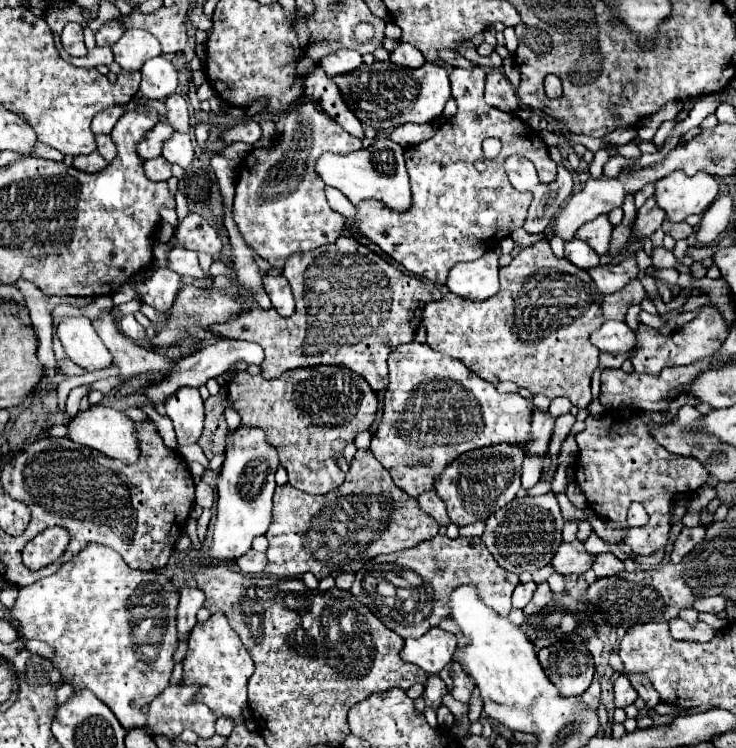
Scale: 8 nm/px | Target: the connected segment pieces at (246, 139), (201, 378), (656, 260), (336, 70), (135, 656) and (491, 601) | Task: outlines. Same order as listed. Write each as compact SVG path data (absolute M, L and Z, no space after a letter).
M245 121L245 123L239 123L231 129L227 129L221 139L225 143L235 143L235 141L243 141L243 143L251 143L255 145L259 139L261 139L261 125L257 121Z
M221 339L215 345L207 345L201 351L195 351L193 355L181 359L177 363L177 367L159 383L147 389L147 397L153 399L153 403L163 403L167 397L171 397L173 391L177 391L183 385L189 387L201 387L203 383L207 383L207 379L211 377L219 377L221 373L229 371L229 367L233 367L235 363L247 363L247 365L261 365L263 363L263 347L259 347L257 343L249 343L249 341L239 341L239 339Z
M653 247L651 261L653 261L655 271L669 269L669 267L679 267L679 259L671 251L667 251L665 247Z
M343 49L343 51L337 51L337 53L331 53L327 57L321 59L321 67L325 69L325 73L329 77L335 77L335 75L345 75L347 71L355 71L363 65L363 59L357 51L351 51L351 49Z
M87 545L79 555L75 555L71 561L67 561L55 575L51 577L43 577L27 587L21 587L19 589L19 595L17 595L17 601L11 609L3 609L5 611L5 617L9 621L17 621L17 627L19 627L19 633L21 637L25 639L39 639L39 641L45 641L51 649L53 649L53 657L51 657L51 663L55 669L59 669L61 677L65 683L69 683L73 687L75 693L79 691L91 691L95 693L95 697L99 701L103 701L113 713L115 717L119 719L119 723L129 729L129 727L141 727L145 717L143 713L139 711L143 705L147 705L151 699L155 699L167 685L169 685L169 679L171 679L171 671L173 671L173 653L177 649L177 627L175 627L175 619L177 619L177 603L179 603L179 591L177 587L173 585L173 581L161 573L161 571L139 571L139 569L131 569L123 557L113 551L113 549L107 549L105 545Z
M435 535L433 539L427 539L415 547L393 555L379 555L365 563L355 573L351 593L391 631L403 639L417 639L431 627L437 627L439 619L449 615L445 605L447 597L457 585L463 583L475 583L485 603L499 615L507 615L511 611L511 593L517 587L519 577L503 571L503 567L491 559L481 537L449 539L447 535Z

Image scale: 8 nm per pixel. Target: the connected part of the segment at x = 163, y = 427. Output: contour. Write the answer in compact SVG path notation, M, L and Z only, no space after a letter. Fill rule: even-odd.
M143 407L143 411L153 419L153 423L157 425L157 429L159 429L159 435L163 437L163 441L165 441L165 445L169 447L169 449L177 449L177 441L175 441L175 431L173 431L173 423L167 419L167 415L161 415L161 413L157 413L155 409L151 409L151 407Z

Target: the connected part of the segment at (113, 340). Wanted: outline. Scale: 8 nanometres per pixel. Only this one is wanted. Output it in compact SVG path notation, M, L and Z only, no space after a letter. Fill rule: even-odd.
M107 311L99 319L95 319L93 327L99 333L99 337L103 339L105 347L111 351L113 365L119 367L121 379L129 379L133 375L149 373L149 371L169 373L177 363L175 359L169 359L167 355L147 351L147 349L139 347L135 341L127 339L117 329L117 323L115 323L115 317L111 315L111 311Z

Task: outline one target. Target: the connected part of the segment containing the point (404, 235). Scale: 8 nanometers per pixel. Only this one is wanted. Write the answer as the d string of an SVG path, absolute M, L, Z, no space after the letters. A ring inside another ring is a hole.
M455 67L449 79L457 113L439 127L435 137L405 149L405 163L413 193L411 207L407 211L391 211L391 207L383 207L383 203L369 199L359 203L353 219L359 235L381 247L381 251L403 265L409 273L433 283L437 281L439 285L447 281L447 273L455 263L479 259L483 253L497 247L501 239L509 237L511 231L523 227L533 195L515 191L509 183L503 169L509 155L517 153L527 157L535 165L541 183L555 181L557 173L557 165L549 157L547 145L537 131L533 131L517 115L485 103L485 77L483 69L465 71ZM487 137L497 137L503 143L497 159L483 157L481 143ZM477 161L487 165L483 173L475 169Z

